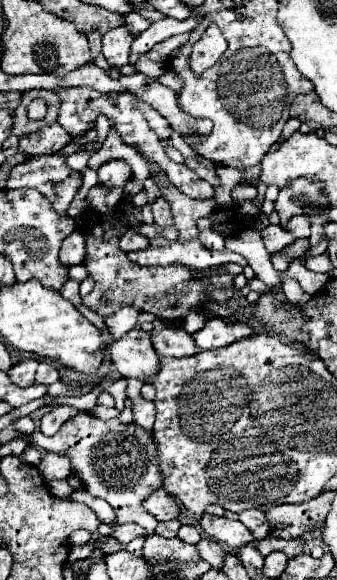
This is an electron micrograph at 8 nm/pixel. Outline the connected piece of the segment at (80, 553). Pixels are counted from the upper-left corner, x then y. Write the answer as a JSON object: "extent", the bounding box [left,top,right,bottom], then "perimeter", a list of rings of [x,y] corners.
{"extent":[67,542,97,563],"perimeter":[[[93,542],[90,544],[85,544],[83,546],[71,546],[71,551],[69,552],[69,557],[67,562],[73,563],[75,560],[85,560],[92,552],[95,547],[97,547],[97,543]]]}

